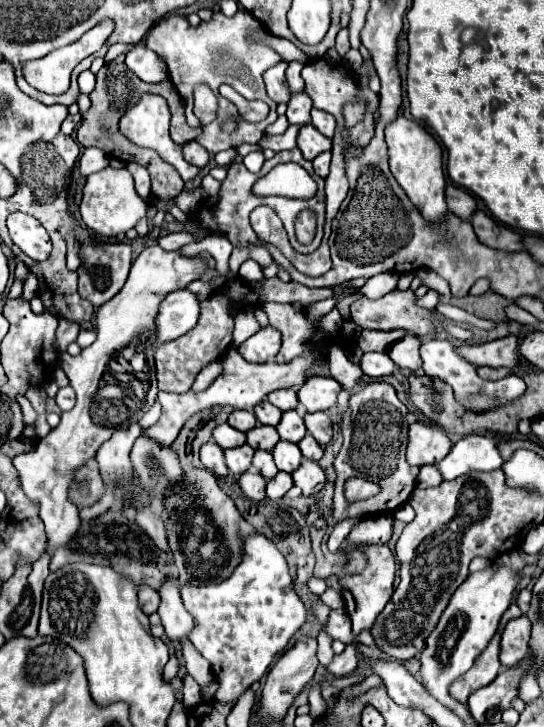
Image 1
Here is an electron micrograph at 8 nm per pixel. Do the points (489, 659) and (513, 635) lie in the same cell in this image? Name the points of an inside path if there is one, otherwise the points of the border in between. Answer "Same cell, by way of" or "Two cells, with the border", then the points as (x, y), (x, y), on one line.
Two cells, with the border (502, 668), (502, 663), (499, 659), (501, 635), (507, 623), (520, 617), (522, 614)

